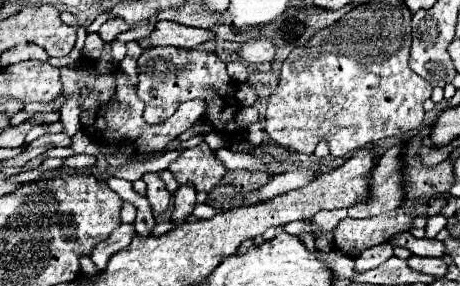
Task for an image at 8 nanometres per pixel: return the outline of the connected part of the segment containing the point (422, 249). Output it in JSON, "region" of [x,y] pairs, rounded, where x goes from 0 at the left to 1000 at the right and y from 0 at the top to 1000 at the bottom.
{"region":[[[887,825],[883,832],[883,860],[896,874],[896,888],[909,888],[909,895],[965,895],[965,846],[957,839],[930,839],[930,832],[896,832]]]}

